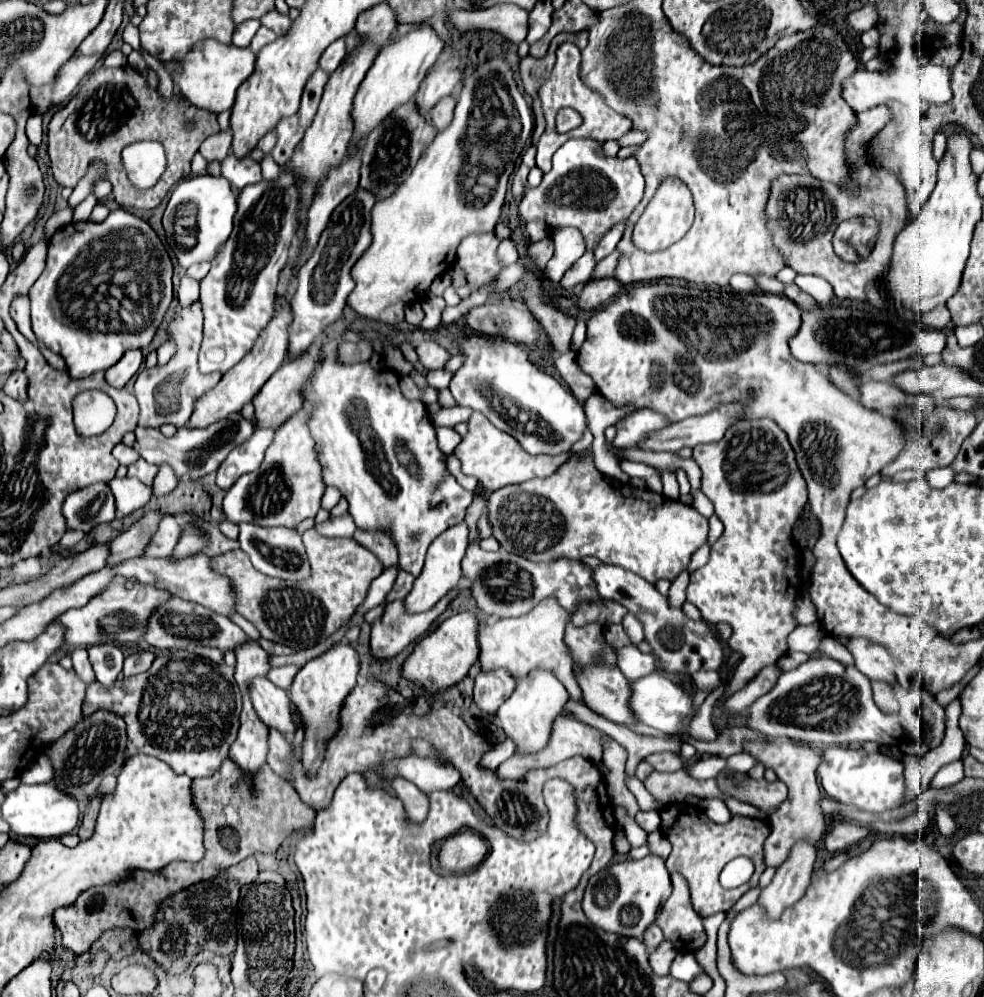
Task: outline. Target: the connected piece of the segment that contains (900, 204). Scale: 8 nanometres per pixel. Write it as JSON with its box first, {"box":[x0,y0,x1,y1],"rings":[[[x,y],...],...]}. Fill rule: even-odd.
{"box":[767,103,907,299],"rings":[[[881,103],[869,111],[855,111],[857,123],[849,133],[845,133],[845,155],[847,155],[847,167],[849,167],[849,187],[861,189],[861,193],[851,195],[847,191],[841,191],[833,183],[817,181],[817,177],[809,175],[785,175],[777,177],[769,189],[769,201],[767,201],[767,221],[769,231],[773,233],[773,245],[785,257],[785,265],[789,265],[797,273],[811,273],[827,279],[833,285],[833,291],[839,299],[865,299],[865,287],[873,281],[877,281],[891,259],[893,253],[893,241],[897,233],[901,231],[905,217],[907,217],[907,201],[903,193],[903,185],[897,177],[889,175],[885,169],[871,169],[865,163],[863,147],[881,131],[887,121],[895,118],[895,114],[889,111],[887,103]],[[849,217],[875,217],[879,223],[879,235],[873,249],[873,257],[861,259],[857,263],[847,263],[839,259],[833,251],[831,239],[837,229],[837,225]]]}

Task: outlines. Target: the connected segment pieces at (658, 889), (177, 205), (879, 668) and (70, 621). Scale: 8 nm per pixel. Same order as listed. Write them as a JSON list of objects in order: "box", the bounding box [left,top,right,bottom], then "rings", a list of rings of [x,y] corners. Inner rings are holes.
[{"box":[583,855,671,939],"rings":[[[647,855],[639,861],[621,861],[605,867],[589,879],[583,897],[583,911],[597,927],[621,937],[641,939],[645,929],[655,921],[661,905],[669,899],[671,879],[665,861],[657,855]]]},{"box":[163,175,237,269],"rings":[[[195,175],[183,179],[175,187],[163,215],[163,227],[165,227],[167,243],[173,249],[183,269],[187,269],[193,263],[213,261],[217,247],[225,243],[227,237],[231,235],[235,211],[237,211],[237,197],[229,181],[223,177]]]},{"box":[849,639,897,683],"rings":[[[851,639],[849,651],[855,659],[855,667],[869,679],[883,679],[889,683],[895,681],[897,663],[887,649],[881,649],[881,645],[865,639]]]},{"box":[59,577,173,647],"rings":[[[117,577],[117,581],[113,581],[113,585],[109,585],[109,589],[105,589],[105,593],[91,597],[89,605],[83,605],[81,609],[69,609],[59,617],[59,621],[67,627],[65,643],[75,645],[75,647],[79,647],[79,645],[91,647],[91,645],[111,643],[111,641],[137,643],[145,635],[145,625],[149,621],[149,613],[153,609],[157,609],[157,605],[163,605],[165,601],[169,601],[169,597],[173,597],[169,591],[157,589],[153,585],[133,585],[133,587],[125,589],[125,581],[121,581],[121,577]]]}]

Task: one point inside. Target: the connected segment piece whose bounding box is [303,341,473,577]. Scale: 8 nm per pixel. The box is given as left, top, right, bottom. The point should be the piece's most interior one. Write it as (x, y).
(360, 412)

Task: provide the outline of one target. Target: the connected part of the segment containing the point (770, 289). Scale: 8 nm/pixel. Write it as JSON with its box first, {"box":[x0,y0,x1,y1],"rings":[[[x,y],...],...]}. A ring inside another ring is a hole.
{"box":[755,275,783,295],"rings":[[[757,275],[757,277],[755,277],[755,281],[757,281],[757,285],[759,285],[759,289],[761,289],[761,291],[765,291],[765,293],[779,293],[779,295],[783,295],[783,283],[779,283],[777,279]]]}

